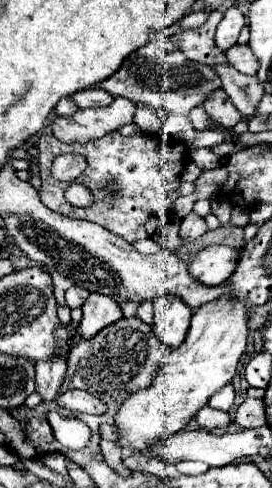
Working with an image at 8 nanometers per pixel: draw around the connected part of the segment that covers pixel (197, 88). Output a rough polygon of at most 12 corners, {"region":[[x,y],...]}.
{"region":[[149,43],[99,83],[113,97],[187,115],[219,77],[169,69]]}

